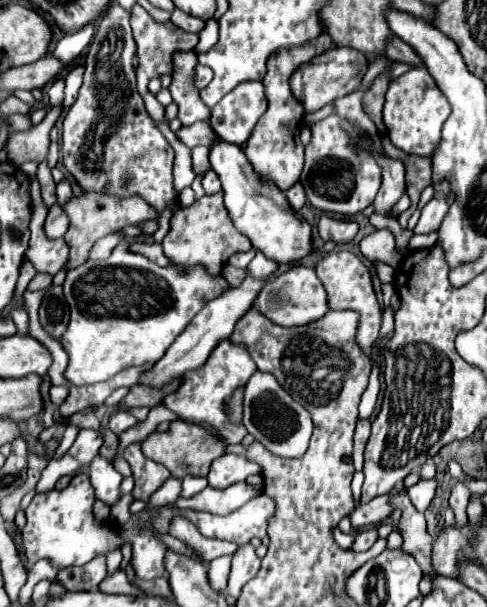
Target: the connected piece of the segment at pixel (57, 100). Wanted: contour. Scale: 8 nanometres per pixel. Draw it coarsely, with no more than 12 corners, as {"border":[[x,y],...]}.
{"border":[[58,79],[48,90],[51,106],[62,104],[65,81]]}

